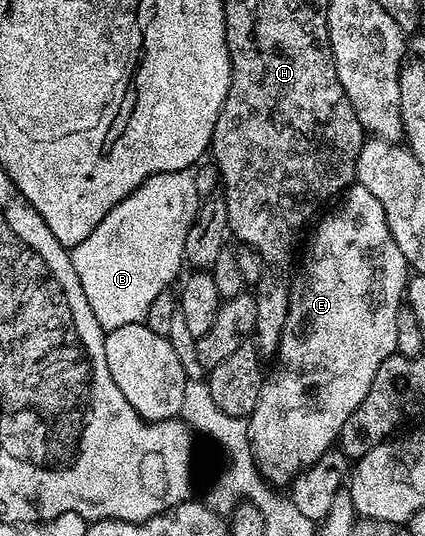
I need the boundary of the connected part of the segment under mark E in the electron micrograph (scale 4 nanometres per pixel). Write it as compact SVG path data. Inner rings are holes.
M352 183L343 192L341 202L336 211L314 224L315 236L307 247L303 268L298 268L291 280L285 329L281 329L279 350L273 359L275 368L270 368L264 378L257 409L249 417L255 468L275 489L286 488L306 467L336 446L339 430L365 401L381 361L396 354L397 313L404 306L409 278L407 262L389 233L381 203L365 185Z

